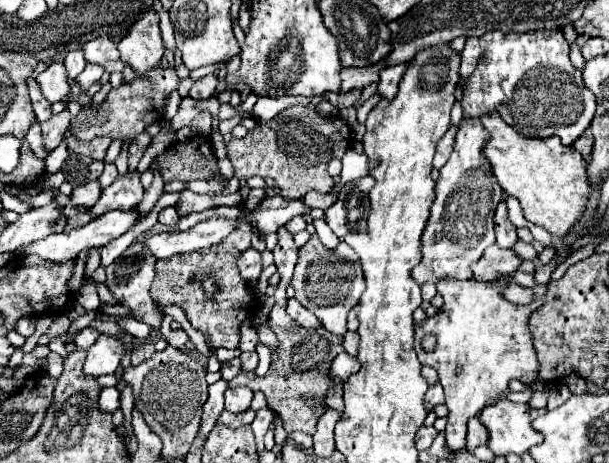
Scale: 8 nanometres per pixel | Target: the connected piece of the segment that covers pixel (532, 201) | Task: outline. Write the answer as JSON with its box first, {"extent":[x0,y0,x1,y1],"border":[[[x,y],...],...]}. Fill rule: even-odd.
{"extent":[480,112,590,238],"border":[[[498,112],[480,116],[480,122],[490,134],[490,140],[482,148],[482,156],[490,162],[504,194],[520,200],[528,222],[546,228],[558,238],[564,238],[578,222],[590,192],[586,160],[578,156],[572,146],[562,146],[558,136],[526,138],[518,134],[500,118]]]}

